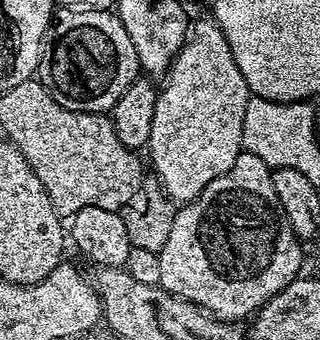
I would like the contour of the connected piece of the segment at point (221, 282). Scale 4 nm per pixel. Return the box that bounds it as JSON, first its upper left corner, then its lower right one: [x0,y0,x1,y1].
[159,150,304,321]

